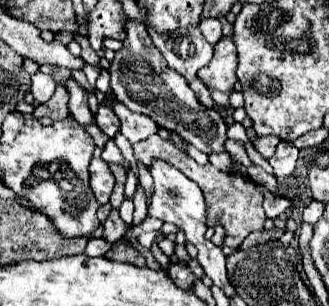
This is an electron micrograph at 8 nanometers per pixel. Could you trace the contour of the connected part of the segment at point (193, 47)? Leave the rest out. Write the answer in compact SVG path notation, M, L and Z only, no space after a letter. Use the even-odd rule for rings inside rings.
M197 27L189 29L177 29L171 33L155 33L153 29L147 29L153 43L163 53L167 65L183 75L187 83L191 83L197 77L197 71L205 67L213 57L213 45L207 43Z

